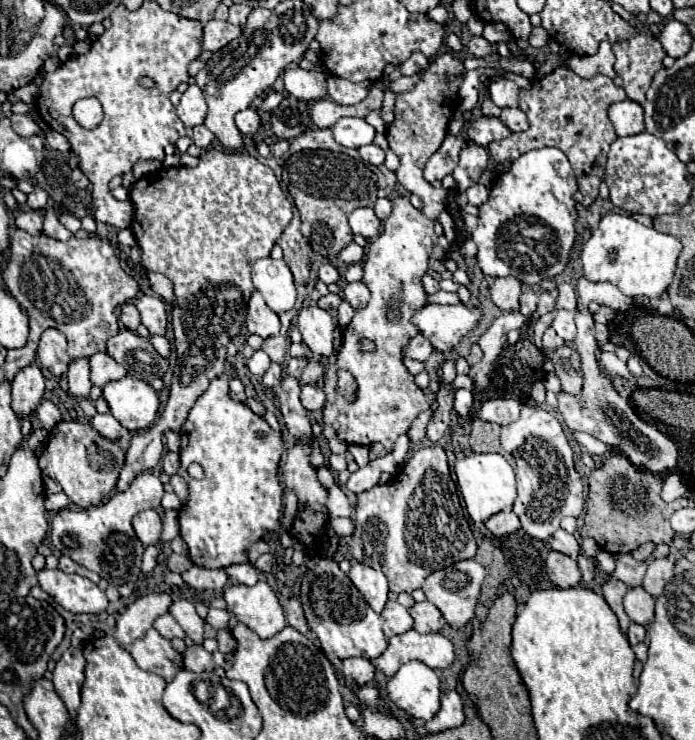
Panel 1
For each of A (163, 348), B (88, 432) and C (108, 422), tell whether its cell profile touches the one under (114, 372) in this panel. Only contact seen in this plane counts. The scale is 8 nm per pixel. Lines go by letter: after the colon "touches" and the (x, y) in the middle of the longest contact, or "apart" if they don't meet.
A: apart
B: apart
C: apart

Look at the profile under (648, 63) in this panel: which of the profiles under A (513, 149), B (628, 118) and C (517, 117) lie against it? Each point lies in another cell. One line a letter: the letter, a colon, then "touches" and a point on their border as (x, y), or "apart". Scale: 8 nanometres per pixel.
A: touches (625, 92)
B: touches (635, 101)
C: apart

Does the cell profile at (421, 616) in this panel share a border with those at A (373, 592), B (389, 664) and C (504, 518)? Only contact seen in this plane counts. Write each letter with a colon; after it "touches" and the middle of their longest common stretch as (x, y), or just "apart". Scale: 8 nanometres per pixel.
A: apart
B: touches (425, 633)
C: apart

